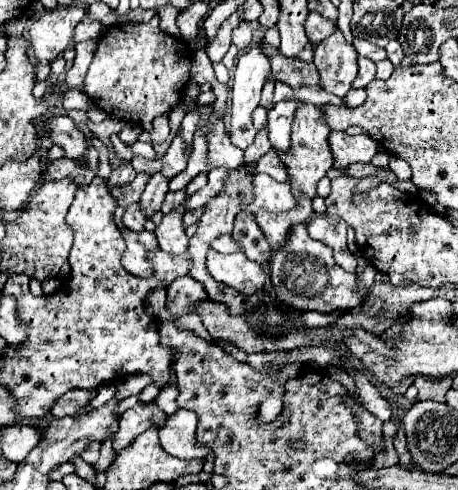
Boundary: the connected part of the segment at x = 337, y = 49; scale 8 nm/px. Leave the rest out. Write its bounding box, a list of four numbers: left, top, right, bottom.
[314,28,358,96]

